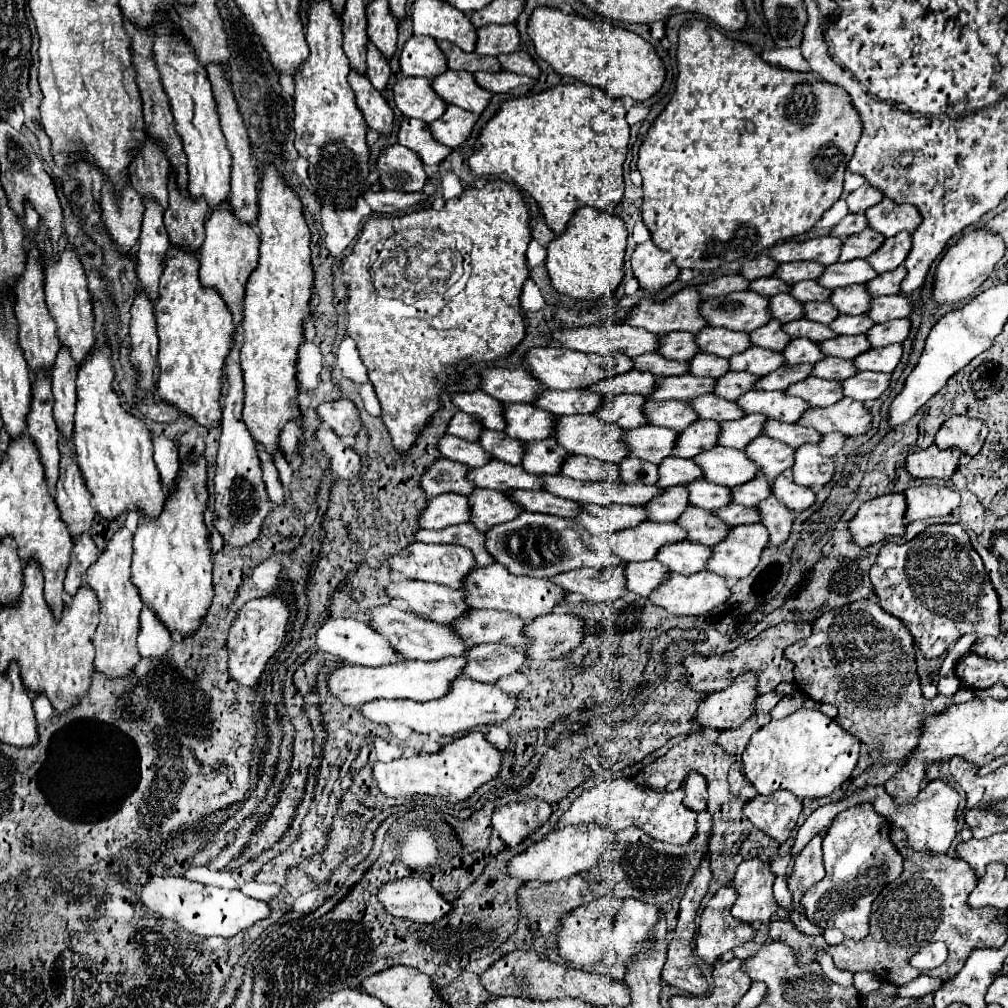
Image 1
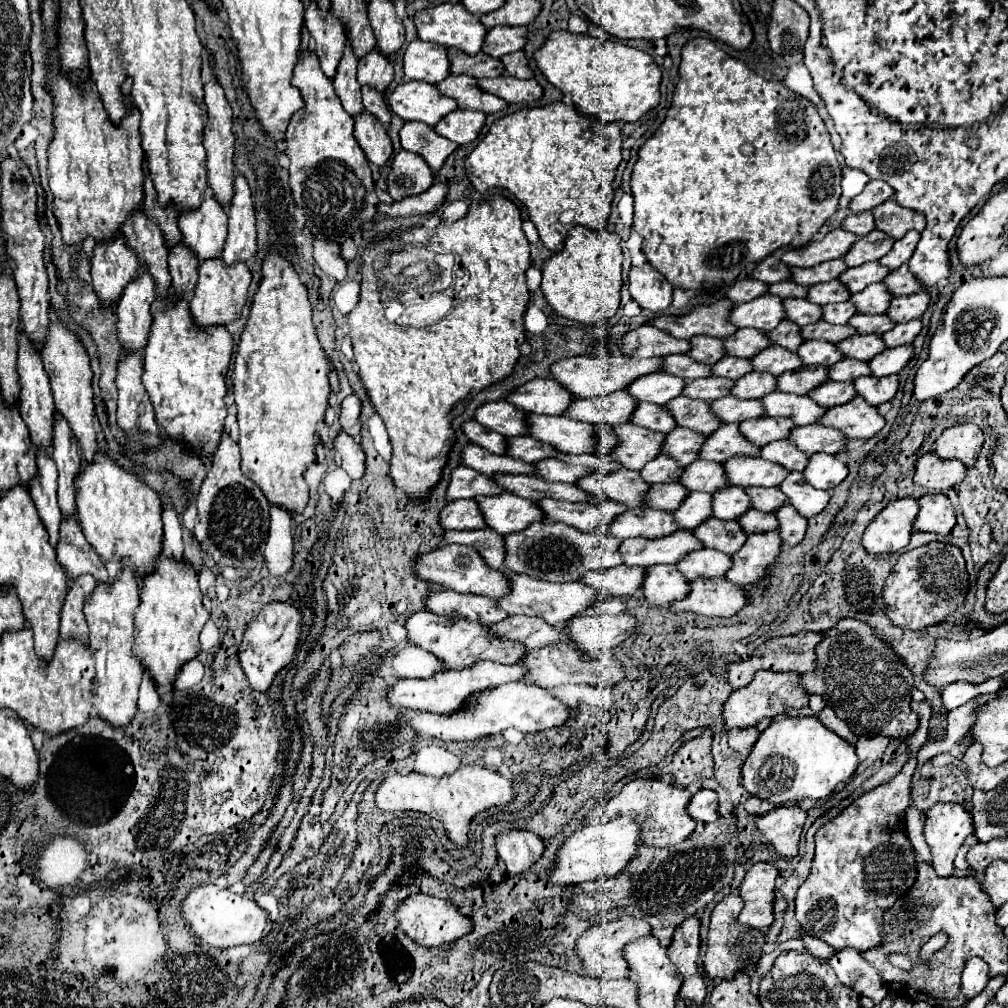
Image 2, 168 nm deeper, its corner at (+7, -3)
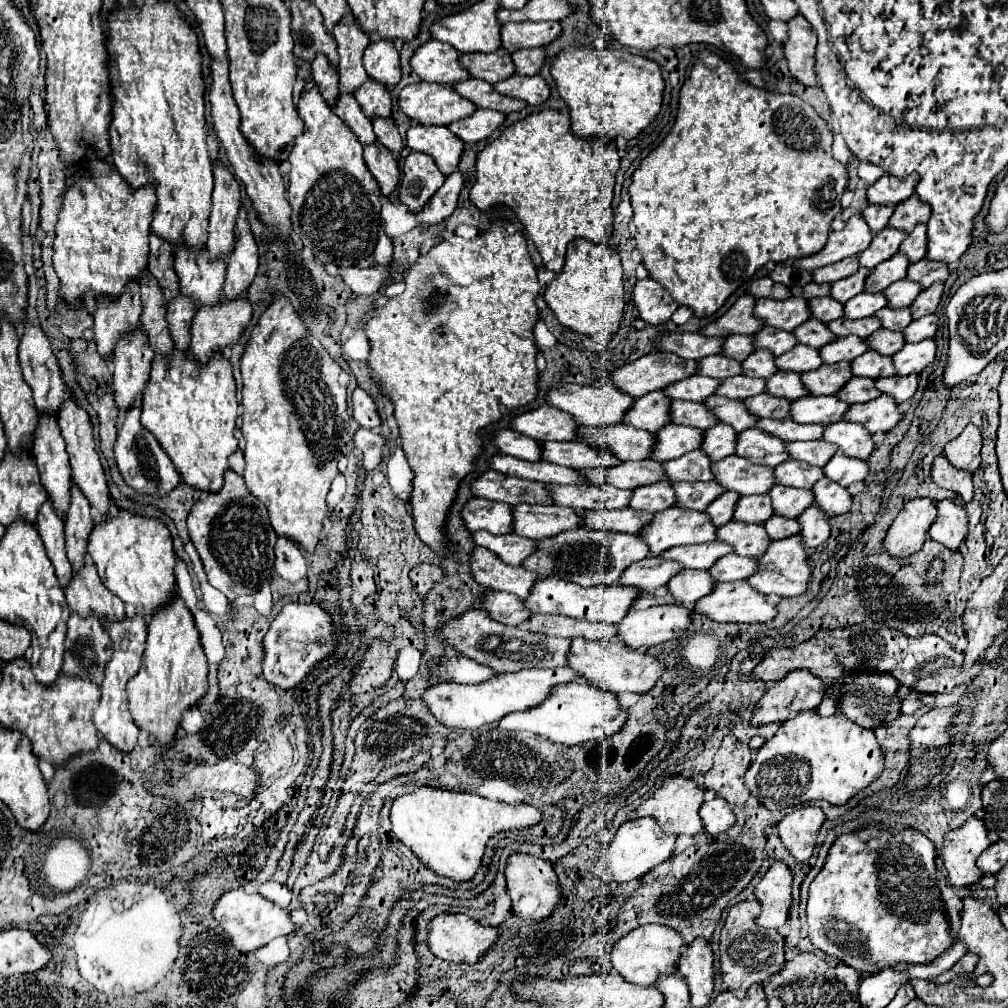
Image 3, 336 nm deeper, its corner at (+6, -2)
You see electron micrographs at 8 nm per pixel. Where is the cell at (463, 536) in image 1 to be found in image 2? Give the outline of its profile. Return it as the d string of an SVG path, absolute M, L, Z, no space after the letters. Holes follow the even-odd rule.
M488 528L484 530L450 530L444 532L442 544L468 544L480 552L484 562L490 568L502 570L504 562L504 546L502 546L502 536L496 532L490 532Z

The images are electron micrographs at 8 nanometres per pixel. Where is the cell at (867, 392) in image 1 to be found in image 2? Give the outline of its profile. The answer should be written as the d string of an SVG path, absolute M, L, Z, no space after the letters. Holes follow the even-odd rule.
M860 376L854 382L856 392L872 406L880 406L882 402L892 400L892 396L898 390L898 376L886 376L886 378L872 378L872 376Z

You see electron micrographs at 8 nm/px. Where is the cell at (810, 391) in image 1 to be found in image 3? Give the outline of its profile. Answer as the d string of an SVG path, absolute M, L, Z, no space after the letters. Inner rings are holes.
M853 377L839 393L837 397L841 401L847 401L847 403L867 403L875 397L879 397L881 391L877 391L875 387L875 381L873 379L865 379L865 377Z

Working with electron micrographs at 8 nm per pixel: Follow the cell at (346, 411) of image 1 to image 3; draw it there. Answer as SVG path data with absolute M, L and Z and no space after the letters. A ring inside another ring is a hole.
M359 387L353 391L353 419L361 427L367 427L371 431L377 431L381 427L381 417L377 413L377 405L373 397Z

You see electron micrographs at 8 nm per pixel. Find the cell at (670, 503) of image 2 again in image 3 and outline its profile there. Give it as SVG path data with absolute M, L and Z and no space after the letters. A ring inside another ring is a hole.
M701 481L701 483L673 483L677 493L677 505L693 511L705 511L717 495L723 495L727 489L717 481Z

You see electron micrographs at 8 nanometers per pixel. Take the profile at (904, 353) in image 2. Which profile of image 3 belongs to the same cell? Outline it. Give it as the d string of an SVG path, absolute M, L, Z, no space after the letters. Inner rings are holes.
M925 339L921 343L907 343L897 355L893 355L893 363L897 369L897 375L909 375L909 373L921 373L925 367L929 367L935 359L935 341Z

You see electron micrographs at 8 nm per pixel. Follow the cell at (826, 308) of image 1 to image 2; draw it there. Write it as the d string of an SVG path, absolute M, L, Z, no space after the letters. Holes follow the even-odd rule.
M850 302L828 304L828 306L822 306L822 320L828 324L846 324L854 312L856 308Z

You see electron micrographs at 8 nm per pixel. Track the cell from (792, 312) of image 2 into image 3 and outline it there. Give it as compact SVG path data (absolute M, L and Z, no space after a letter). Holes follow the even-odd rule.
M817 297L817 299L811 299L809 301L809 307L811 307L811 313L813 317L817 317L819 321L833 321L833 319L839 319L843 317L843 303L835 301L833 297Z

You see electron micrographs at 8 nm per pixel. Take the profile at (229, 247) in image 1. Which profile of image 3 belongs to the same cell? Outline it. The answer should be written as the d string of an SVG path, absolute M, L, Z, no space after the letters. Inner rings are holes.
M225 299L221 305L211 307L211 309L209 307L201 307L195 313L195 319L193 319L193 325L191 325L189 351L193 353L197 363L205 365L211 359L213 353L223 351L227 345L235 345L241 339L243 331L249 327L249 321L251 321L251 305L245 299L237 299L235 303Z

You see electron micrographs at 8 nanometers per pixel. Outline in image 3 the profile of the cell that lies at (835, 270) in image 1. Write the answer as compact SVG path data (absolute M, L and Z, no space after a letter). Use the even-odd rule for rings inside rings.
M903 253L893 255L893 259L887 259L885 263L877 265L871 271L871 275L867 277L867 283L865 283L865 291L871 291L871 293L885 291L891 283L907 277L907 267L909 267L907 255L903 255Z

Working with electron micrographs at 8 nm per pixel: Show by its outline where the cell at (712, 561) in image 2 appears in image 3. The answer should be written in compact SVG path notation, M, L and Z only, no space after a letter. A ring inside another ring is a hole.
M737 553L725 555L723 559L719 559L709 573L713 575L713 579L717 581L735 581L735 579L749 579L751 575L755 575L759 571L759 559L749 559L749 557L741 557Z

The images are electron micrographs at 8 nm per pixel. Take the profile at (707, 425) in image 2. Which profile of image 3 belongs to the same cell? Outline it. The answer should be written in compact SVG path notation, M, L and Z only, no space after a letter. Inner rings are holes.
M713 395L711 399L705 399L705 405L709 411L717 415L721 423L729 423L737 433L757 425L757 417L747 411L743 401L733 401L733 399Z

